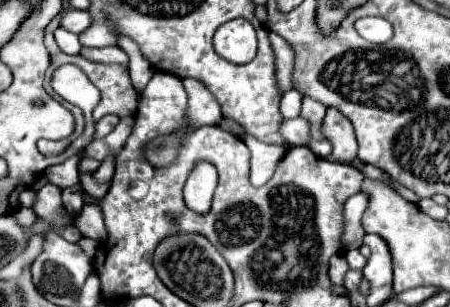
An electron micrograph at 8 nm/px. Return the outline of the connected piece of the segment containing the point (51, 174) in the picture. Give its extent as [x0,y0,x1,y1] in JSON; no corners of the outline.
[46,156,80,188]

